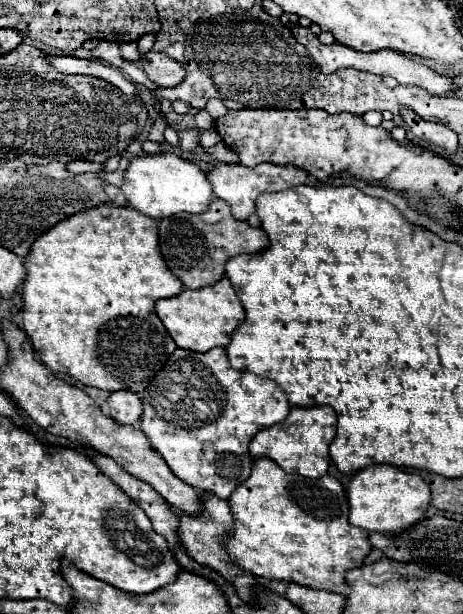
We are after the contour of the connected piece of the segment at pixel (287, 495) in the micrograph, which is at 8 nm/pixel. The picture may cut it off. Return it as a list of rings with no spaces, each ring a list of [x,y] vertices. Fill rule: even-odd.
[[[259,457],[253,461],[253,469],[247,481],[243,481],[231,495],[229,507],[233,513],[233,529],[227,537],[223,537],[223,545],[227,555],[233,563],[241,569],[269,577],[279,581],[295,581],[299,585],[311,589],[325,589],[333,593],[347,593],[345,585],[345,571],[361,567],[365,555],[371,551],[367,541],[367,531],[349,525],[349,505],[339,479],[331,475],[323,475],[319,479],[303,477],[301,489],[301,475],[285,473],[277,463],[267,457]]]

